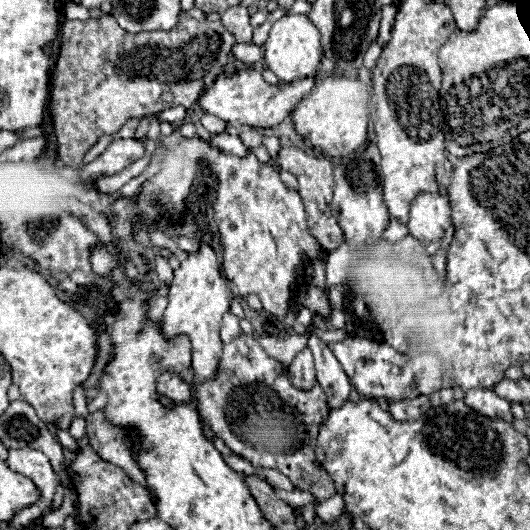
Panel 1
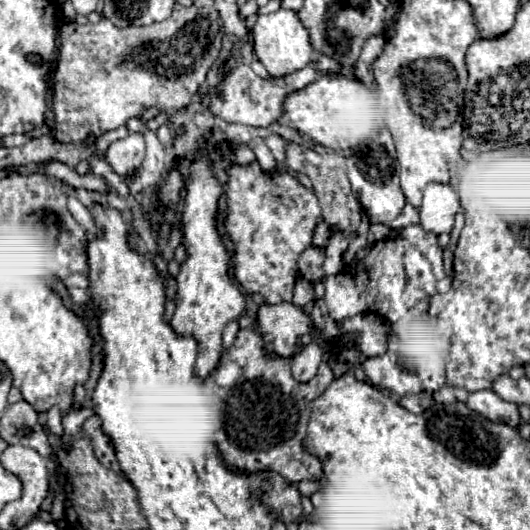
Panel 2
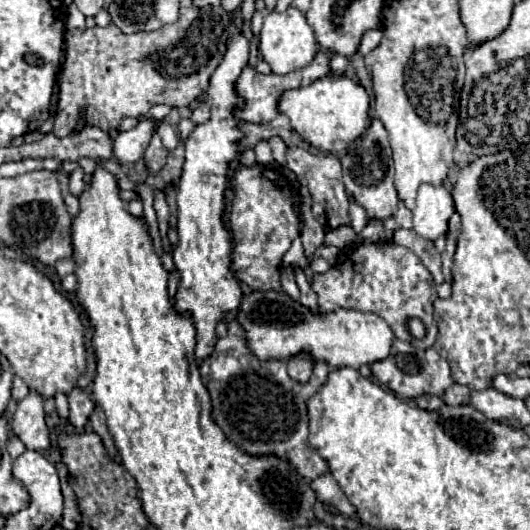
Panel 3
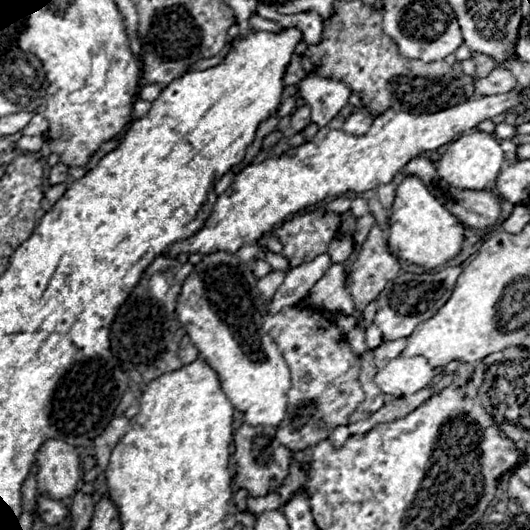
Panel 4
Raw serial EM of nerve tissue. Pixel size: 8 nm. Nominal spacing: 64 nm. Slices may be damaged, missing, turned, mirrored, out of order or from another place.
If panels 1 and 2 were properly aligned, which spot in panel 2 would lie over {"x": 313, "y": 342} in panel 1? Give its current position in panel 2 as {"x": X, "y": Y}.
{"x": 321, "y": 329}

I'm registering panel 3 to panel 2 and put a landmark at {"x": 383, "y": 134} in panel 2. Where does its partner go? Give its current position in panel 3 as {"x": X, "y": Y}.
{"x": 378, "y": 136}

